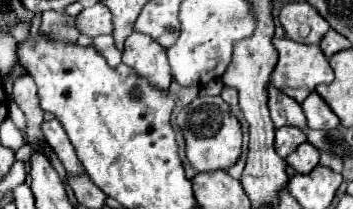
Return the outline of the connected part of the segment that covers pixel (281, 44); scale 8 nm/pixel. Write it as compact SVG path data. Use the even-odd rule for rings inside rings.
M287 37L273 39L273 45L279 51L279 61L277 61L275 71L271 75L271 85L281 89L281 93L285 93L285 95L289 95L301 103L319 83L331 83L333 81L333 69L329 65L327 57L321 53L319 45L295 43Z

